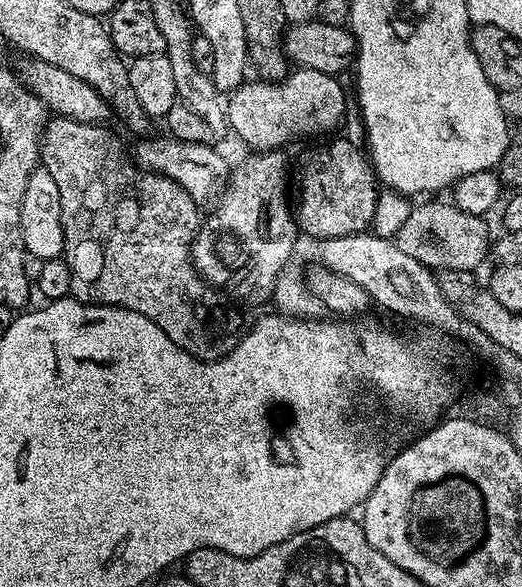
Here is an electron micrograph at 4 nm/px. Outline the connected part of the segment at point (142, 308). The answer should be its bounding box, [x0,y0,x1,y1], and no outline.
[40,116,243,361]

